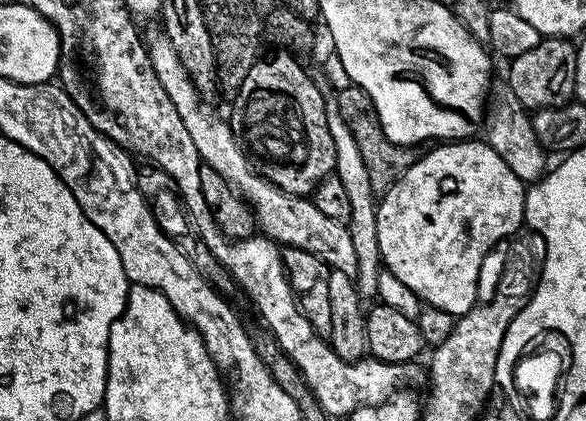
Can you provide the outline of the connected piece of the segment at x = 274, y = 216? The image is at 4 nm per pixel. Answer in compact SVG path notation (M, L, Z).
M158 33L148 39L148 50L152 69L156 69L156 77L160 77L160 85L164 85L164 93L168 93L168 101L176 105L176 113L180 113L180 121L184 121L184 129L192 136L192 141L198 150L198 156L203 164L228 181L235 191L250 204L254 210L256 227L261 234L282 247L295 247L305 249L320 257L330 266L331 271L339 271L351 277L357 276L356 249L352 249L352 237L345 222L324 217L320 209L309 198L301 195L290 195L281 191L272 181L268 181L259 172L252 162L245 146L240 142L239 136L205 103L203 92L198 90L192 81L188 69L176 55L172 41L164 33Z

